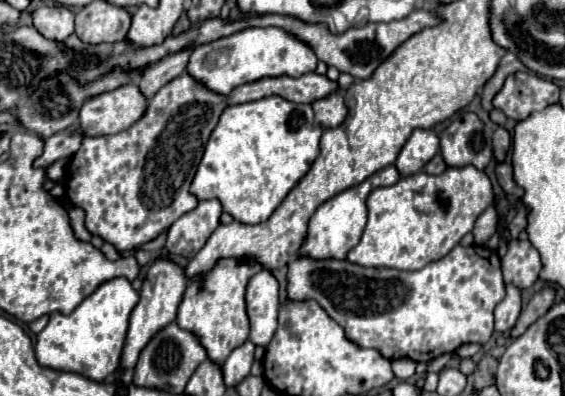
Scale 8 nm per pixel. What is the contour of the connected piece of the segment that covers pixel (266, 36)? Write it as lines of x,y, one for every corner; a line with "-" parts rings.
275,26
243,30
233,34
231,38
219,38
219,42
209,42
207,46
197,46
189,54
189,62
185,66
185,74
195,78
199,84
217,94
229,94
233,88
249,82
257,82
261,78
275,76
303,76
315,72
317,58
299,42
291,38
291,34
283,34
283,30
275,30

